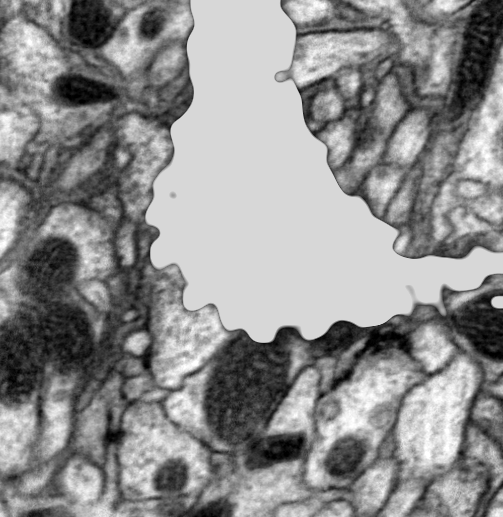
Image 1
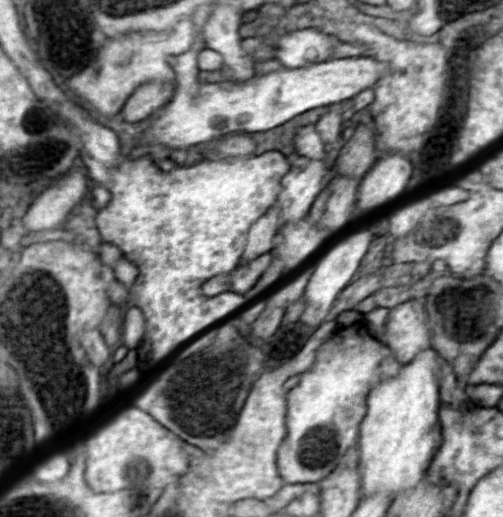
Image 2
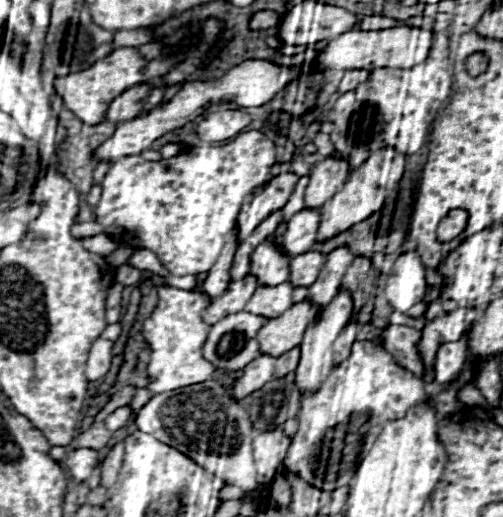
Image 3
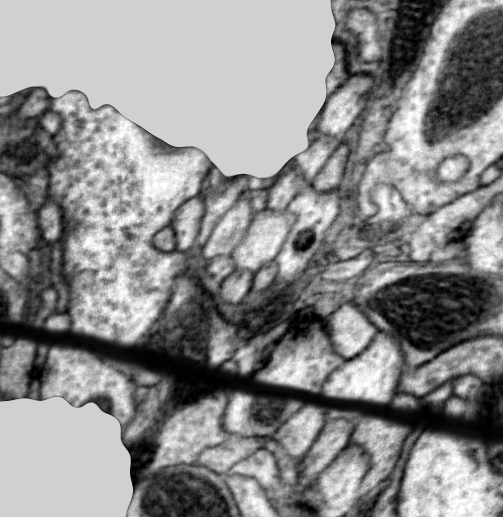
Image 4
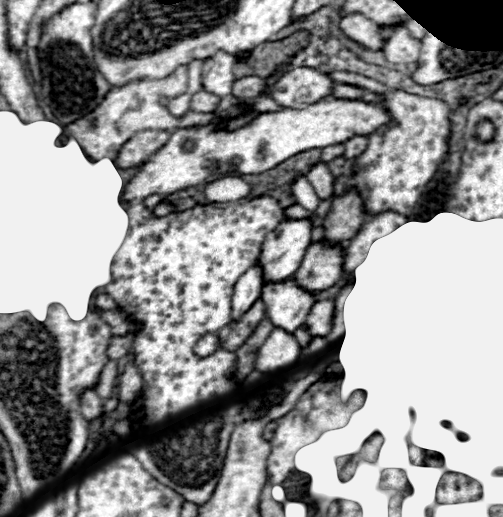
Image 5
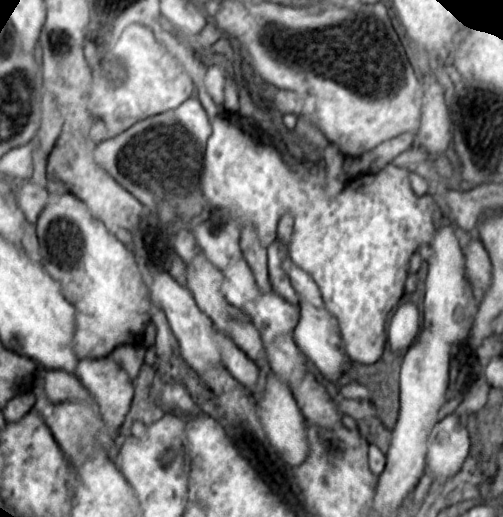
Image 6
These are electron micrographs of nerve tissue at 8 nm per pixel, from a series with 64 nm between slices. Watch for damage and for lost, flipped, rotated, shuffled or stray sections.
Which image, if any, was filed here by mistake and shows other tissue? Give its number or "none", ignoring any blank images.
none

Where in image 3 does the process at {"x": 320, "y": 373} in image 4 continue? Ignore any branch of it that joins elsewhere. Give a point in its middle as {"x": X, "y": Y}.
{"x": 339, "y": 425}

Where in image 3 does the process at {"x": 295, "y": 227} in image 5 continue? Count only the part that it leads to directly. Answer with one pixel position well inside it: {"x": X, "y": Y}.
{"x": 254, "y": 210}

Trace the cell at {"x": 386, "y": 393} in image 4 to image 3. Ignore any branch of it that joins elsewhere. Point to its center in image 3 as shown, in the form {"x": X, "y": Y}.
{"x": 386, "y": 495}

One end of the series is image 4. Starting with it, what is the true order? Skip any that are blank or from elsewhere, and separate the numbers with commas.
4, 1, 2, 5, 6, 3

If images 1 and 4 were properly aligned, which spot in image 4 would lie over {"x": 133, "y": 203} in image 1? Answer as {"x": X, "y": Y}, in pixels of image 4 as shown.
{"x": 59, "y": 174}

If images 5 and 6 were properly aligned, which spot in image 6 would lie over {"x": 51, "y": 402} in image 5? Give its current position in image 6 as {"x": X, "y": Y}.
{"x": 321, "y": 68}

